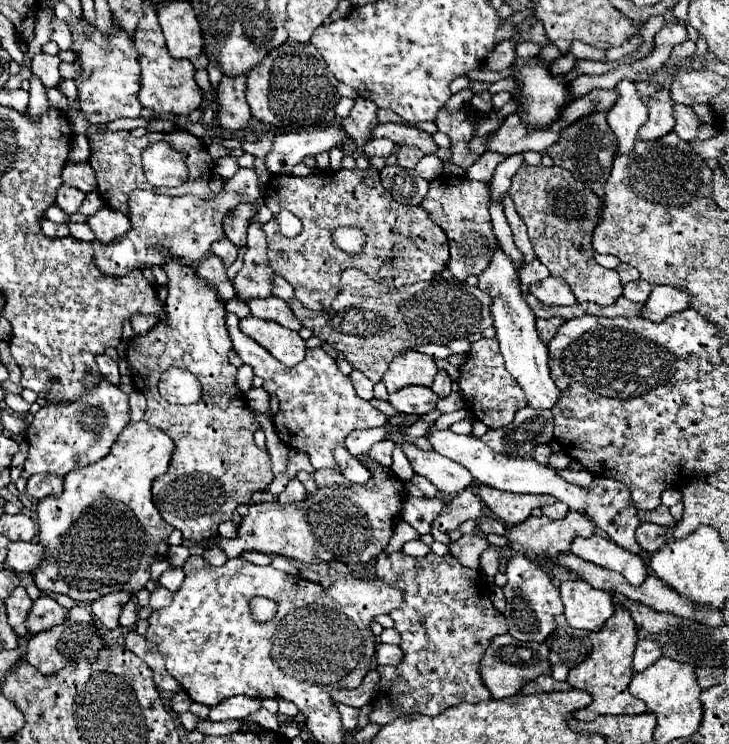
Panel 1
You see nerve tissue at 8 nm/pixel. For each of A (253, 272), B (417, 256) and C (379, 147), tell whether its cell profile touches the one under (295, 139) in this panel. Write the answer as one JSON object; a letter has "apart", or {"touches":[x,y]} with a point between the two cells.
{"A":"apart","B":{"touches":[281,173]},"C":"apart"}

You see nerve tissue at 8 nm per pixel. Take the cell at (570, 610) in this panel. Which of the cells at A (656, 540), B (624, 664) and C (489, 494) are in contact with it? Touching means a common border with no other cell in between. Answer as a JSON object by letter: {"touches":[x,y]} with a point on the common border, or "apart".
{"A":"apart","B":{"touches":[606,621]},"C":"apart"}

